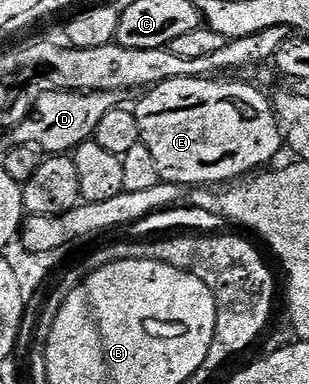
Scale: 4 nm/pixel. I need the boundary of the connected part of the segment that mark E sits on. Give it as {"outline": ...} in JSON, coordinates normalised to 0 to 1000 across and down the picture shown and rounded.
{"outline":[[[683,198],[534,208],[485,227],[450,276],[434,279],[437,310],[450,326],[450,365],[482,385],[524,471],[595,490],[735,479],[851,438],[835,432],[883,419],[900,406],[903,388],[919,388],[922,362],[903,336],[903,310],[890,305],[890,279],[874,253],[861,255],[832,227],[809,224],[799,214],[696,211],[709,208]]]}

